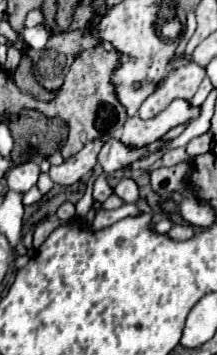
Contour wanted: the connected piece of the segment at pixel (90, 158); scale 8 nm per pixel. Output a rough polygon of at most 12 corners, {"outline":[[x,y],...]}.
{"outline":[[95,139],[49,169],[57,185],[73,185],[93,171],[107,141]]}

